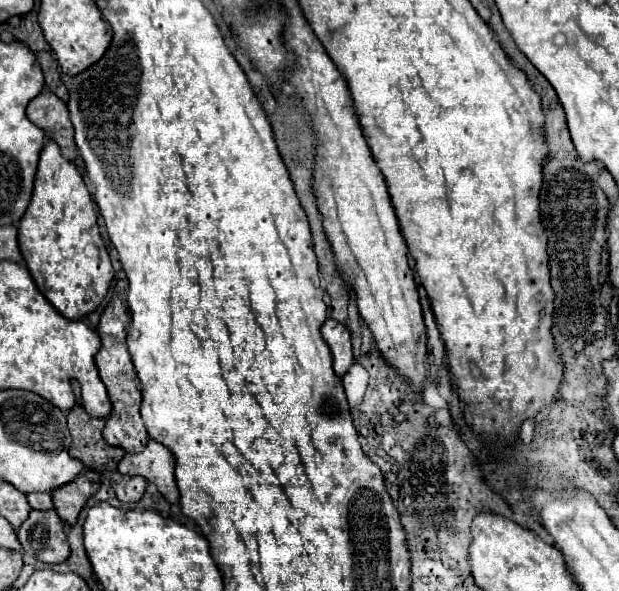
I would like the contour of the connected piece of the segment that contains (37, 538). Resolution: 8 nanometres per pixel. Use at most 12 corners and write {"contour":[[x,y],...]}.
{"contour":[[55,509],[31,511],[23,553],[61,563],[71,549]]}

